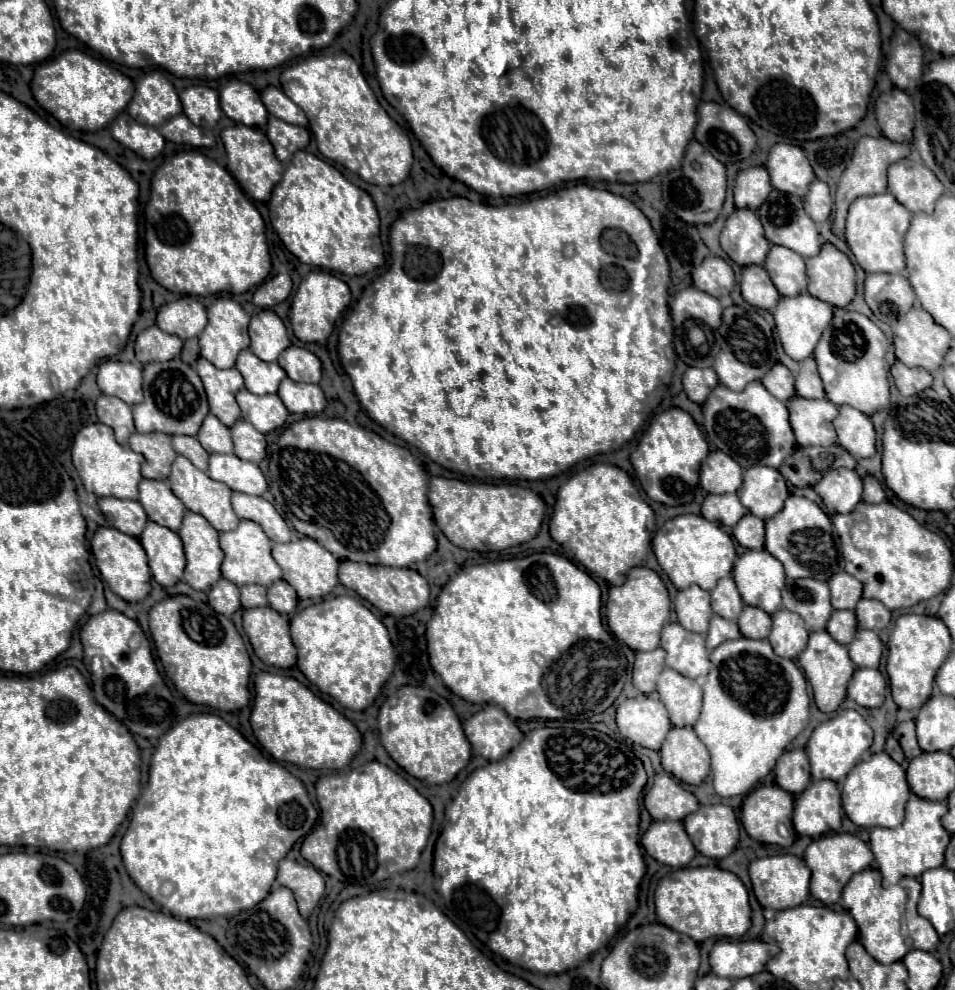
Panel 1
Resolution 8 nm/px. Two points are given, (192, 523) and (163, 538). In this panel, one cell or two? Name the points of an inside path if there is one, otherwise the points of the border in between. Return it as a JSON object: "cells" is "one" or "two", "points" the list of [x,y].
{"cells":"two","points":[[177,533],[179,535],[179,538],[181,538],[182,540],[184,546],[184,553],[186,556],[186,566],[182,577],[182,581]]}

